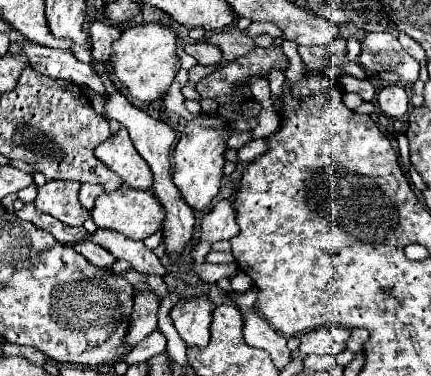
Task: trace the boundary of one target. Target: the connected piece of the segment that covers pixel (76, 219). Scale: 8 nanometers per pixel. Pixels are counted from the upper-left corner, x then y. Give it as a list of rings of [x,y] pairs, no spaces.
[[[46,181],[46,185],[38,189],[34,207],[70,227],[80,227],[86,221],[88,211],[80,205],[78,191],[80,183],[76,181]]]

